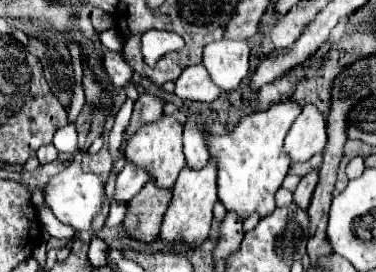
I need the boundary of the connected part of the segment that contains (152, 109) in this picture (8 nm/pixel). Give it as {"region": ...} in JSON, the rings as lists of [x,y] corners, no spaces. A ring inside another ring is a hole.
{"region":[[[142,92],[138,100],[134,102],[134,112],[130,118],[130,124],[126,128],[128,138],[146,122],[154,122],[164,114],[164,100],[160,96],[154,96],[150,92]]]}

